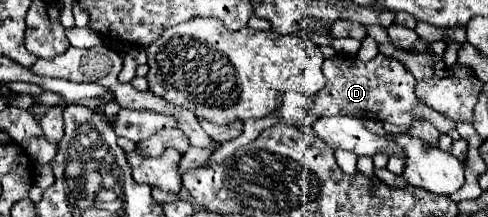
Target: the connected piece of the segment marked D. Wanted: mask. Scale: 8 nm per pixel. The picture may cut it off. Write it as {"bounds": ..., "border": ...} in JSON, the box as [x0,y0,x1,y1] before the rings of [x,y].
{"bounds":[272,53,456,134],"border":[[[378,53],[372,61],[364,63],[358,57],[334,57],[324,61],[324,75],[326,75],[326,85],[322,91],[316,95],[296,95],[288,93],[284,95],[282,107],[278,107],[272,117],[276,117],[284,125],[300,125],[300,119],[304,115],[314,115],[314,117],[324,117],[324,115],[356,115],[364,119],[374,119],[382,123],[394,123],[409,128],[416,117],[423,116],[428,119],[441,134],[447,134],[456,128],[456,123],[442,114],[426,107],[416,99],[414,87],[416,79],[414,75],[406,69],[406,65],[392,57],[386,57]]]}

